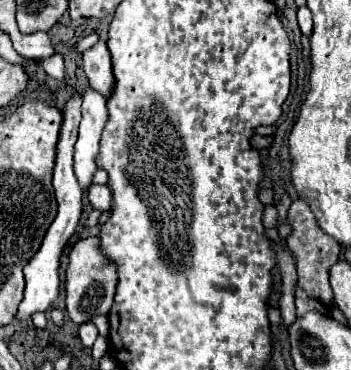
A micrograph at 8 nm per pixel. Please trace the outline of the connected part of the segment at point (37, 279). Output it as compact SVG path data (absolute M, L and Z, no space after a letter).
M74 96L66 102L64 106L64 124L60 130L60 140L58 140L58 156L56 156L56 166L54 166L54 190L56 190L56 202L58 202L58 214L54 218L54 222L50 224L40 250L34 254L32 262L28 262L28 266L24 266L24 276L26 276L26 290L24 290L24 300L18 308L18 318L28 318L34 312L42 310L46 312L52 302L58 298L58 286L60 286L60 278L58 278L58 266L60 266L60 254L66 246L66 242L70 240L70 236L76 232L76 226L80 222L80 214L82 214L82 190L80 184L76 182L76 174L74 174L74 144L78 138L78 122L80 122L80 104L82 98Z

